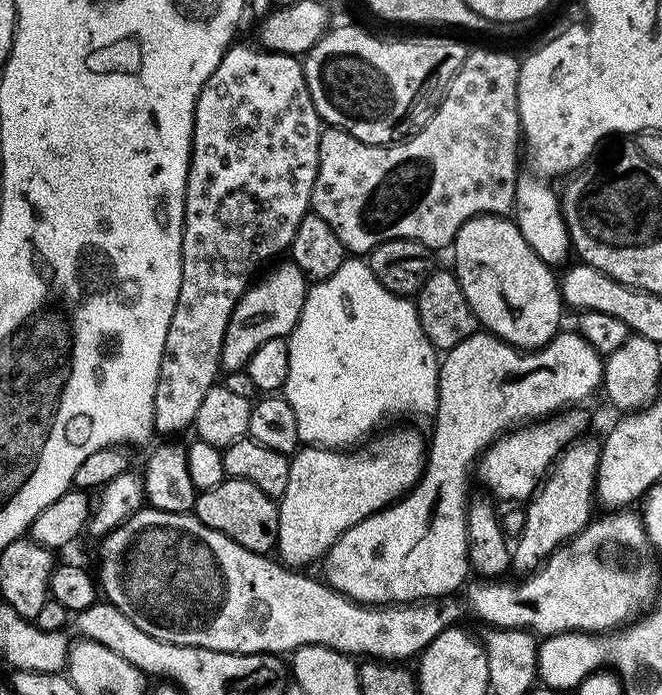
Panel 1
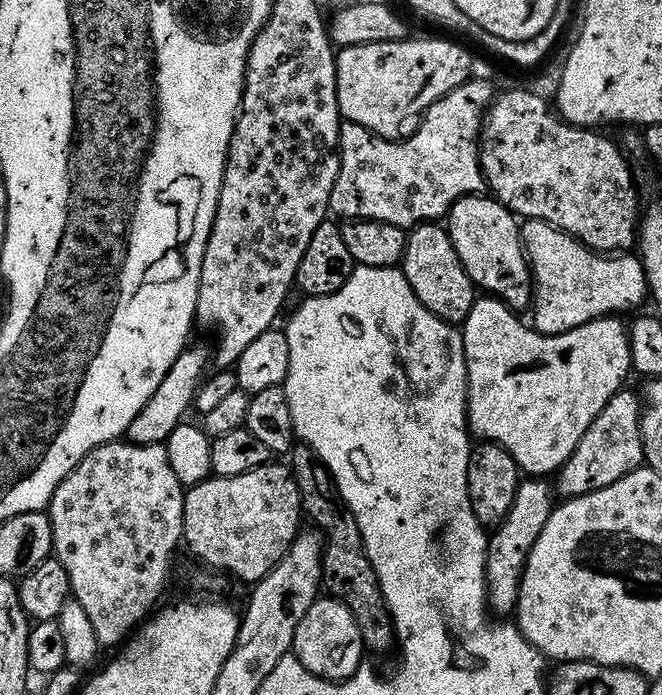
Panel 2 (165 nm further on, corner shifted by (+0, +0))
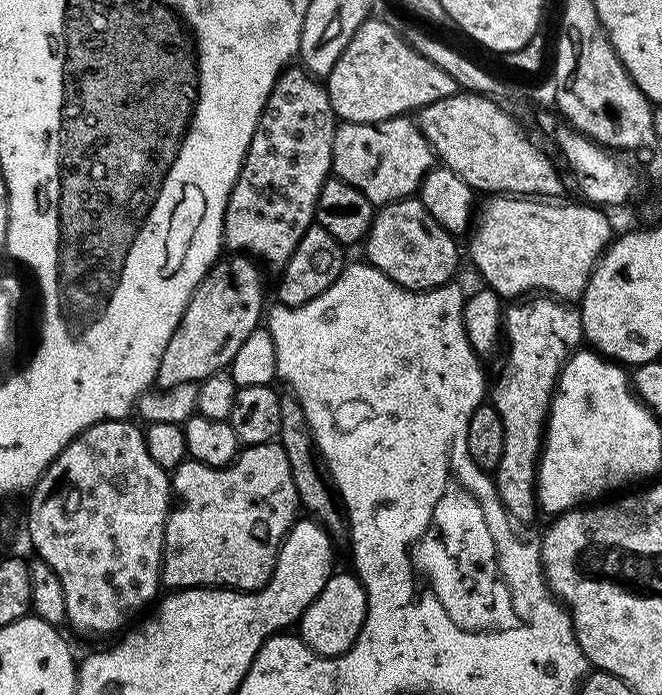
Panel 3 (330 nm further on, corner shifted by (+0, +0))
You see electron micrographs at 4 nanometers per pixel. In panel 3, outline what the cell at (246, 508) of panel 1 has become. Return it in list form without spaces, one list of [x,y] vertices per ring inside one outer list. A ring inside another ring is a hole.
[[[273,442],[245,447],[224,468],[211,468],[188,458],[174,469],[170,479],[175,504],[164,531],[161,585],[168,590],[231,588],[257,592],[263,588],[300,508],[283,446]]]

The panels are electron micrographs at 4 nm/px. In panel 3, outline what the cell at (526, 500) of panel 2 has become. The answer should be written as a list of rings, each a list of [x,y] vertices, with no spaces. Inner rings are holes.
[[[528,298],[523,302],[516,302],[512,309],[507,309],[506,315],[502,320],[502,332],[506,337],[506,344],[508,340],[508,361],[504,364],[504,369],[500,372],[500,377],[496,380],[496,385],[491,385],[490,388],[490,404],[496,408],[497,413],[501,418],[501,422],[504,424],[505,428],[505,449],[502,450],[501,461],[498,462],[498,466],[494,471],[494,483],[496,486],[496,493],[500,495],[500,501],[502,506],[506,511],[508,511],[509,517],[513,521],[528,524],[532,519],[535,518],[536,512],[538,513],[538,501],[536,498],[536,473],[540,466],[540,453],[544,451],[544,438],[546,435],[546,425],[548,422],[548,414],[552,410],[552,398],[554,393],[558,388],[558,381],[560,378],[560,371],[564,369],[564,365],[569,357],[569,355],[581,347],[582,341],[584,340],[584,322],[579,311],[576,312],[575,307],[569,306],[567,303],[561,302],[555,298]]]

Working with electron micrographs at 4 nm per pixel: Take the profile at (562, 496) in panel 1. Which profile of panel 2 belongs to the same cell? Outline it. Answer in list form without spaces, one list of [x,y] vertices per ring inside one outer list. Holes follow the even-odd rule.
[[[625,386],[608,399],[606,406],[602,406],[594,422],[590,422],[582,434],[578,446],[574,446],[568,461],[555,473],[554,488],[559,495],[561,492],[561,497],[581,496],[602,486],[610,486],[610,482],[618,482],[618,478],[644,464],[644,447],[640,437],[642,400],[630,388]]]

